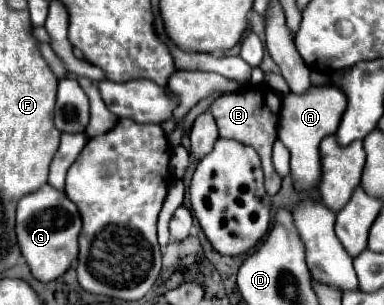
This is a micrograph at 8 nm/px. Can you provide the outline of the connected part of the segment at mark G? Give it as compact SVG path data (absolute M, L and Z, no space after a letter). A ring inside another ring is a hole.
M49 183L33 193L27 193L17 203L17 245L31 269L31 275L41 283L55 281L77 259L79 231L81 215L77 205L71 203L65 191L59 191Z

